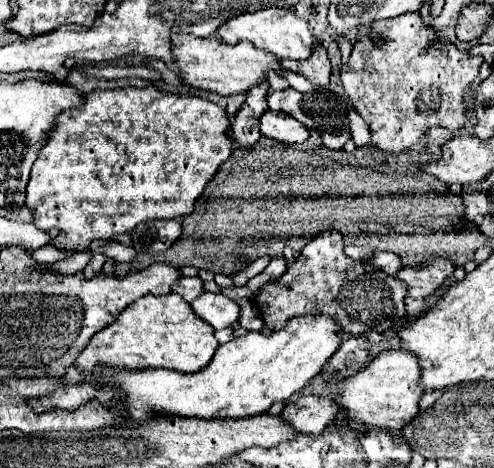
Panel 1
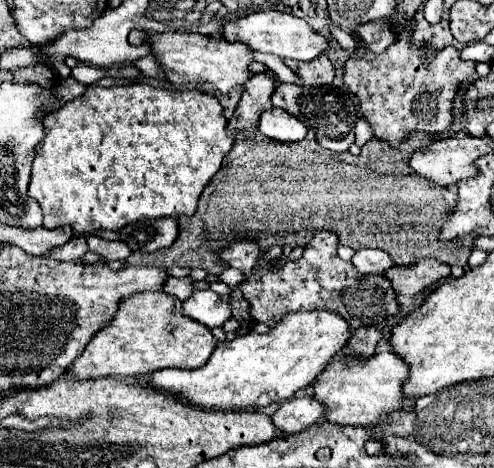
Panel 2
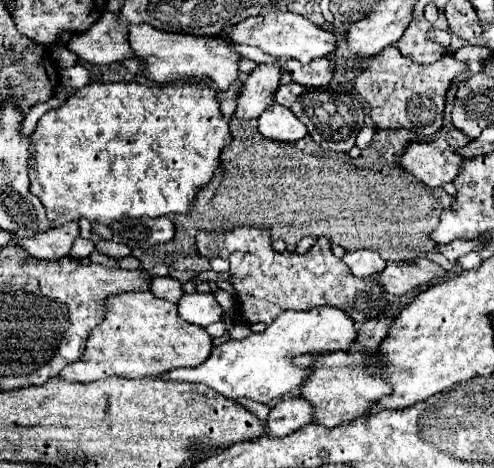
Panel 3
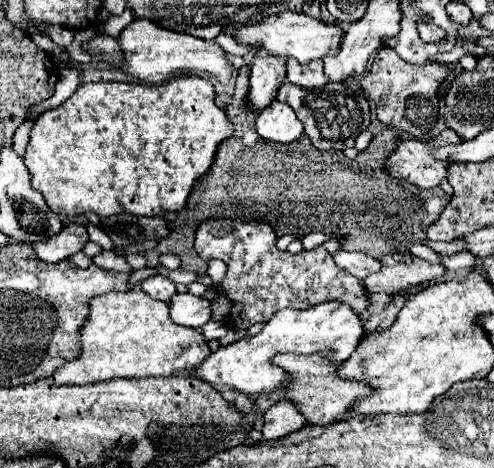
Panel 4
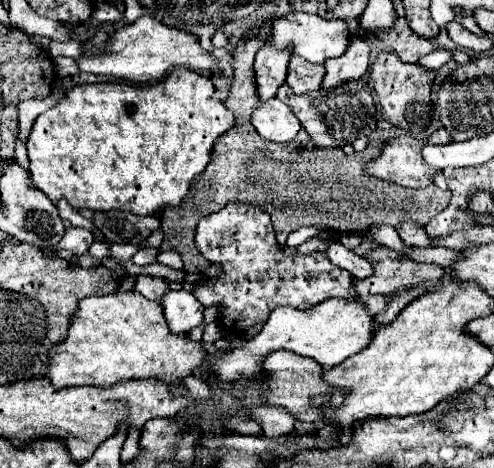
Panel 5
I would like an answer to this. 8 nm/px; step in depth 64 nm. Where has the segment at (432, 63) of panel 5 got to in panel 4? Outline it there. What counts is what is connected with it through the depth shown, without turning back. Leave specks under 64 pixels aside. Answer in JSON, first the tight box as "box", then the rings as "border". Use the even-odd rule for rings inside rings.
{"box":[430,48,466,64],"border":[[[454,48],[454,50],[450,50],[450,52],[442,52],[442,54],[432,56],[430,62],[436,62],[436,64],[456,64],[462,54],[466,54],[464,48]]]}

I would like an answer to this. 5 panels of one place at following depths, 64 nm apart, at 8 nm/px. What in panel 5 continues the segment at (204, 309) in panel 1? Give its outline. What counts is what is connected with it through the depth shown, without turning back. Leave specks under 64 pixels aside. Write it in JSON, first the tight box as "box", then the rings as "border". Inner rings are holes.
{"box":[162,290,204,334],"border":[[[168,290],[162,298],[162,312],[172,334],[186,334],[204,320],[204,306],[186,290]]]}

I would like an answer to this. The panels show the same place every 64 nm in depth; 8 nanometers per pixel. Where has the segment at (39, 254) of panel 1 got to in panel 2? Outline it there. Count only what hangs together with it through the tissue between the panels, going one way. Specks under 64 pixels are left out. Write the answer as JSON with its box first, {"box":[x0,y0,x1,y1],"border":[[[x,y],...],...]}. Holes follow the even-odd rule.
{"box":[46,236,88,260],"border":[[[78,236],[78,238],[74,238],[74,240],[70,240],[66,246],[62,246],[60,252],[54,250],[54,252],[48,254],[46,258],[58,258],[58,260],[80,260],[86,252],[88,252],[88,244],[86,244],[84,238]]]}

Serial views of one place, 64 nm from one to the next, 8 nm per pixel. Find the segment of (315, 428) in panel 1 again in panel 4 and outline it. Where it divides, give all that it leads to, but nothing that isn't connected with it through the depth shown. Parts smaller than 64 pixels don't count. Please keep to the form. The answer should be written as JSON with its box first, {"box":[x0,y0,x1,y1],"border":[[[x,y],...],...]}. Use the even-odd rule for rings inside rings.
{"box":[264,400,306,440],"border":[[[288,400],[276,402],[270,410],[264,412],[264,434],[266,440],[280,440],[290,432],[300,430],[306,424],[304,416]]]}

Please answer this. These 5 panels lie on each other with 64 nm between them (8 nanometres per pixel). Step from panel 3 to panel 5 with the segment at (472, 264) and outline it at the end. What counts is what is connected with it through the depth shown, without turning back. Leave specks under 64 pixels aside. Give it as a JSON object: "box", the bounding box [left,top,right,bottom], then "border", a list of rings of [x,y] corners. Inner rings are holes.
{"box":[406,246,460,268],"border":[[[412,246],[410,252],[406,252],[406,256],[410,260],[416,262],[434,262],[434,264],[442,264],[442,268],[450,268],[450,264],[454,260],[458,260],[456,256],[460,256],[456,250],[448,250],[448,248],[420,248],[420,246]]]}

